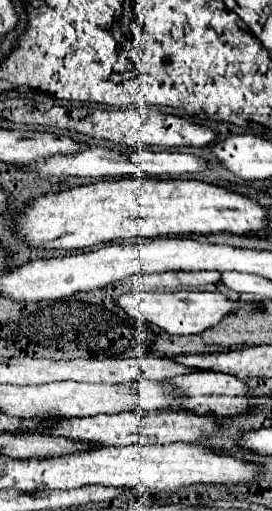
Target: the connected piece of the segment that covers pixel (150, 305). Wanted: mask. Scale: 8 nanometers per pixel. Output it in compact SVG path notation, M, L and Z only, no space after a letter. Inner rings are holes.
M178 290L178 292L126 292L118 300L118 306L140 322L152 322L168 334L200 334L206 328L216 326L224 316L238 310L240 302L228 300L220 292L196 292L196 290Z

